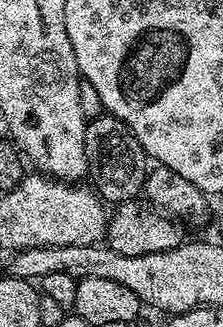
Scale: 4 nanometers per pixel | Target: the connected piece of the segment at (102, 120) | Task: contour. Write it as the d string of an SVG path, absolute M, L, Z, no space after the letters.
M104 113L88 122L85 129L85 157L90 186L104 204L129 203L142 192L149 170L149 156L137 137L131 134L129 125L125 125L117 117Z

